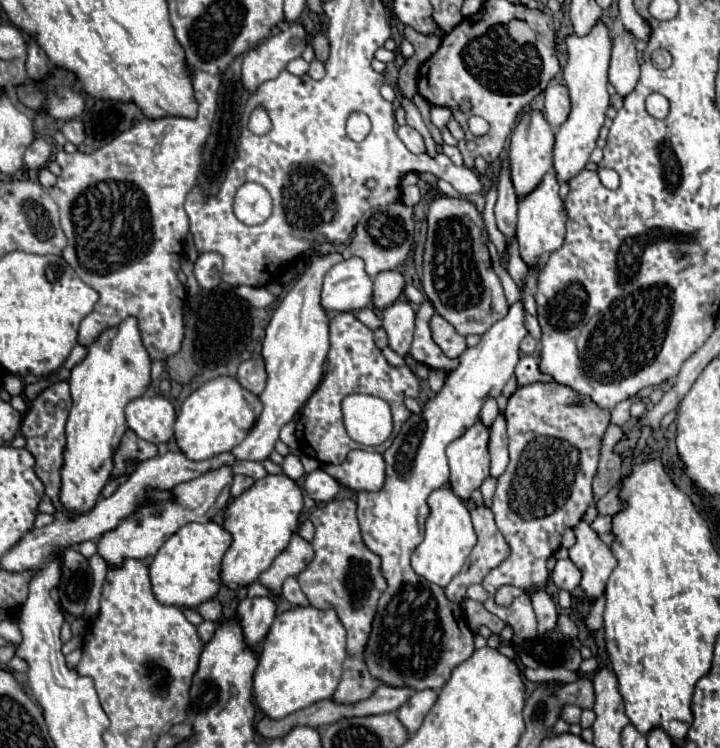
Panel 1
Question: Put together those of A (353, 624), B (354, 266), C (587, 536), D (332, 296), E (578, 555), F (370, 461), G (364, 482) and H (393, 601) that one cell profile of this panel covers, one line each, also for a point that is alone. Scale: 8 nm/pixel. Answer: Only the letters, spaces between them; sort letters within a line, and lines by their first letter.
A
B D
C E
F G
H

